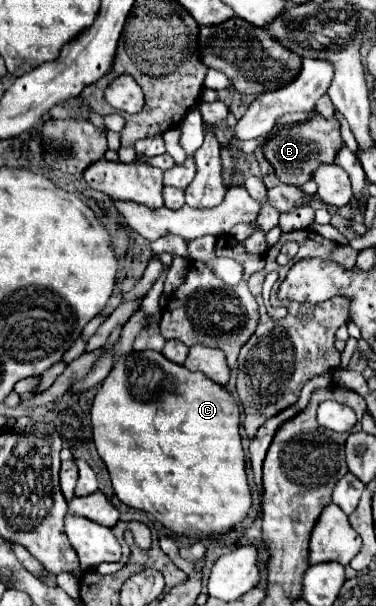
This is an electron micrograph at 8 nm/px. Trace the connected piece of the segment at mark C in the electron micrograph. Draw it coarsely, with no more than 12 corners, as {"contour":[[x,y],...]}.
{"contour":[[156,350],[92,408],[116,496],[192,538],[252,506],[240,408]]}

